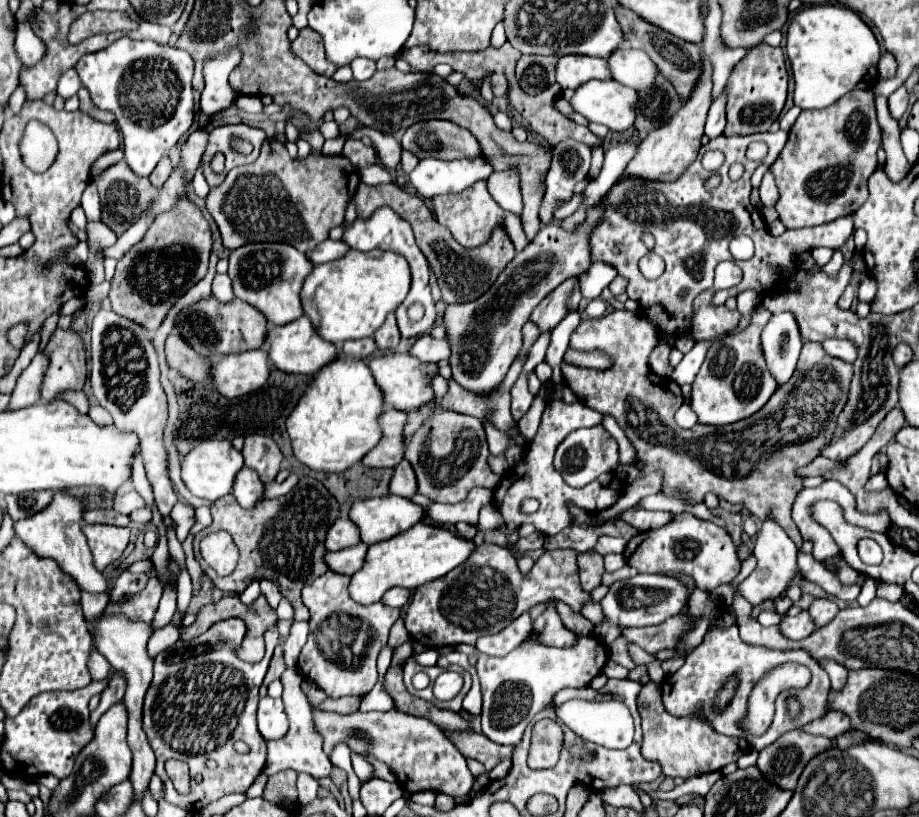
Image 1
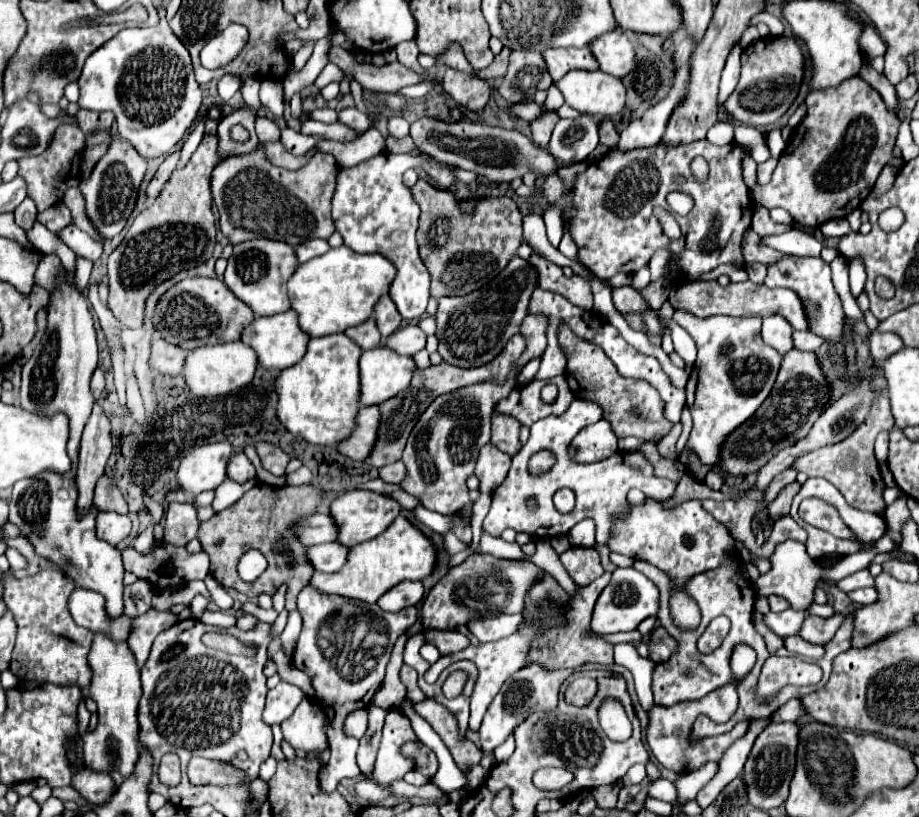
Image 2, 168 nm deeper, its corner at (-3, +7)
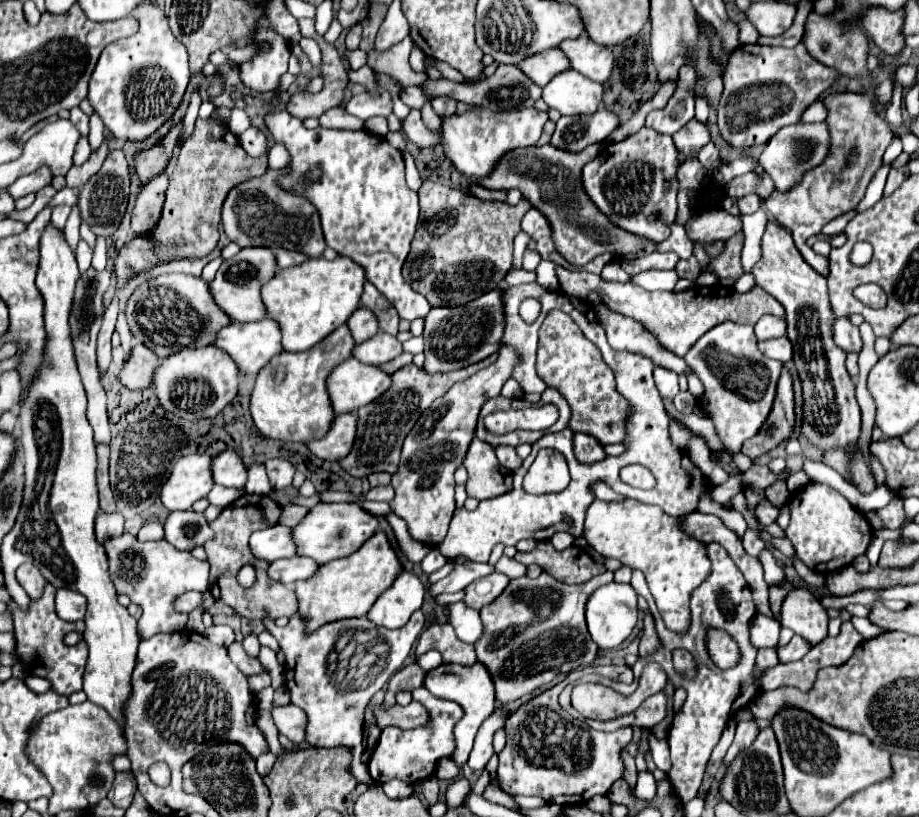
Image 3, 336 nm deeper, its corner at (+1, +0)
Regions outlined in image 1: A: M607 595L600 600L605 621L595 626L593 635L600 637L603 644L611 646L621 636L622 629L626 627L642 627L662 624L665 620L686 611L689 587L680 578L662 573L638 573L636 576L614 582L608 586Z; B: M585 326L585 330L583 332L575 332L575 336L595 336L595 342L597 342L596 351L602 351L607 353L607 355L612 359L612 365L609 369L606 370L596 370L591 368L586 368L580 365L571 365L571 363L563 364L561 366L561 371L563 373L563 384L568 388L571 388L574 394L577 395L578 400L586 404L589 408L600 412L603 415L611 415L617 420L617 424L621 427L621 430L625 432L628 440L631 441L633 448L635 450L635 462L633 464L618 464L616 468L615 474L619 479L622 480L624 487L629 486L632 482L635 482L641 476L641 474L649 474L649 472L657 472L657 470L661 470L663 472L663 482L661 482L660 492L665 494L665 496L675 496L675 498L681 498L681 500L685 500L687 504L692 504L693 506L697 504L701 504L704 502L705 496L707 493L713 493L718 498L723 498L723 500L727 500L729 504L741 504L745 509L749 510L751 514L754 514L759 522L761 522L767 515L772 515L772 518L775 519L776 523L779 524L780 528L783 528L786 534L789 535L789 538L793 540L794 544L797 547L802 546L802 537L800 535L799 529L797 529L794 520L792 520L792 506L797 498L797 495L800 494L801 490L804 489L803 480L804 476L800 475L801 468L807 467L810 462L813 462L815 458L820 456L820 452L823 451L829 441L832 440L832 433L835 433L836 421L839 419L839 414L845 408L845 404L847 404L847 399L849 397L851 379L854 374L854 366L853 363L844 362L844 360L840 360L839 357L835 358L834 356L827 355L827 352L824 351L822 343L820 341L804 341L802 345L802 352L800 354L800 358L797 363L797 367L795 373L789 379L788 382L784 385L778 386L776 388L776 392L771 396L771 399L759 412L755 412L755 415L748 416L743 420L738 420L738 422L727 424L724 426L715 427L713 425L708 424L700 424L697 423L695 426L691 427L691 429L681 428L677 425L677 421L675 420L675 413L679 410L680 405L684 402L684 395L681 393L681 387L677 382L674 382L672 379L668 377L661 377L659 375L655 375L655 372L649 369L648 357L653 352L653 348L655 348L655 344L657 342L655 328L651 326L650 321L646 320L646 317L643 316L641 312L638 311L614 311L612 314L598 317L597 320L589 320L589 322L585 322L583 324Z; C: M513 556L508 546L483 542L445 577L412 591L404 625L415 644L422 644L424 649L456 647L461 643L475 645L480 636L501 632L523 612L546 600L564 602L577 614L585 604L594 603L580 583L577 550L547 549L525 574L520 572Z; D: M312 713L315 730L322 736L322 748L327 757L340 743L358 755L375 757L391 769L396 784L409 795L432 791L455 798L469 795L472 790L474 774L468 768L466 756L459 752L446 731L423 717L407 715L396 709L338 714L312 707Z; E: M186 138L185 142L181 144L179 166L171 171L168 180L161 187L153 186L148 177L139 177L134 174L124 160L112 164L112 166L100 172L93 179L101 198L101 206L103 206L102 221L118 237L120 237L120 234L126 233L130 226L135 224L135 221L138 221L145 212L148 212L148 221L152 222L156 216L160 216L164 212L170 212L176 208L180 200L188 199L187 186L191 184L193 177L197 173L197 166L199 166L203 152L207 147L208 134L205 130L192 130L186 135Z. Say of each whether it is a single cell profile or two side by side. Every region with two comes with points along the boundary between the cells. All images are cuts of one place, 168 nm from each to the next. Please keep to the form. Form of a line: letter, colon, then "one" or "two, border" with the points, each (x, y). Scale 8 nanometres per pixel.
A: one
B: one
C: one
D: one
E: one

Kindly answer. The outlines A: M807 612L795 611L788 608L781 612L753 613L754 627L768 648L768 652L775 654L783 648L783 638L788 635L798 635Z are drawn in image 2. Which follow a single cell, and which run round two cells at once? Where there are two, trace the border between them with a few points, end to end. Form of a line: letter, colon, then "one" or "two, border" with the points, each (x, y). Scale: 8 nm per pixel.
A: two, border (763, 615), (761, 620), (776, 635), (782, 638)

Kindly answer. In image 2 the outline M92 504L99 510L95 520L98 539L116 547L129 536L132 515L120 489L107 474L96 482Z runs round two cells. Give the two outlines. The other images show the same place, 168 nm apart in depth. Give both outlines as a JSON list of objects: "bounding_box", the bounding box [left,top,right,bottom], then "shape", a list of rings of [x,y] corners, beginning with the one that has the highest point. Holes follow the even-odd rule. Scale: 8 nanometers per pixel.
[{"bounding_box":[93,475,129,514],"shape":[[[102,475],[96,482],[93,502],[99,512],[114,512],[119,514],[129,514],[127,501],[120,492],[113,478]]]},{"bounding_box":[96,512,132,547],"shape":[[[98,512],[96,534],[98,539],[116,547],[129,536],[132,515],[114,512]]]}]

